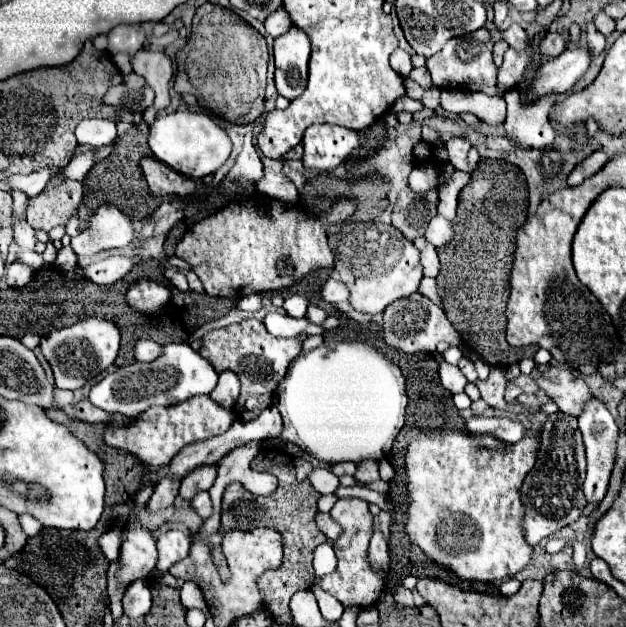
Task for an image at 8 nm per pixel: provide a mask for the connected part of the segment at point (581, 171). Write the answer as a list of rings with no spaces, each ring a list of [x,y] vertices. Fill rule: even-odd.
[[[596,150],[592,156],[588,156],[584,162],[580,162],[580,166],[576,170],[572,170],[572,174],[568,176],[568,184],[570,186],[582,184],[586,178],[600,172],[606,166],[606,162],[608,162],[608,156],[602,150]]]

